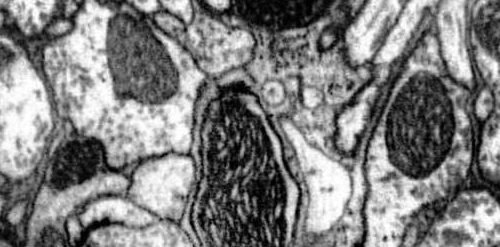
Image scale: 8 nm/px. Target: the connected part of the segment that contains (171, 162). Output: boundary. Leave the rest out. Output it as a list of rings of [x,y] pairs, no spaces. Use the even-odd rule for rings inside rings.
[[[163,155],[157,159],[147,159],[141,161],[135,171],[131,173],[131,187],[127,189],[127,197],[151,211],[153,215],[161,217],[161,219],[171,219],[171,221],[179,221],[183,211],[185,211],[185,203],[187,203],[187,195],[191,191],[191,187],[195,185],[195,165],[193,159],[189,155]]]

